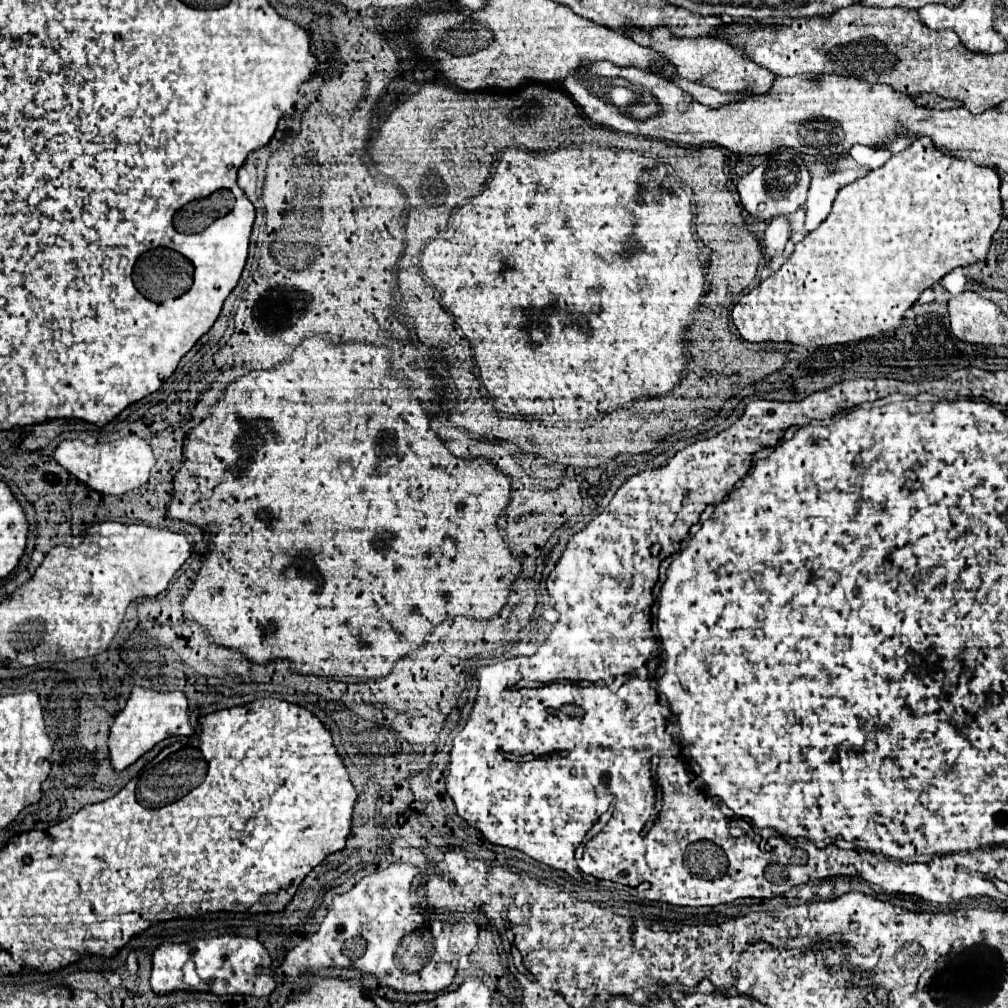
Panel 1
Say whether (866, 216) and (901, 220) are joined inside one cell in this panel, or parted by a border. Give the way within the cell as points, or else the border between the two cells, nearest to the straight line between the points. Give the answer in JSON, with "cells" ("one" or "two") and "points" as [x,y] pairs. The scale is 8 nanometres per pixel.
{"cells":"one","points":[[884,222]]}

